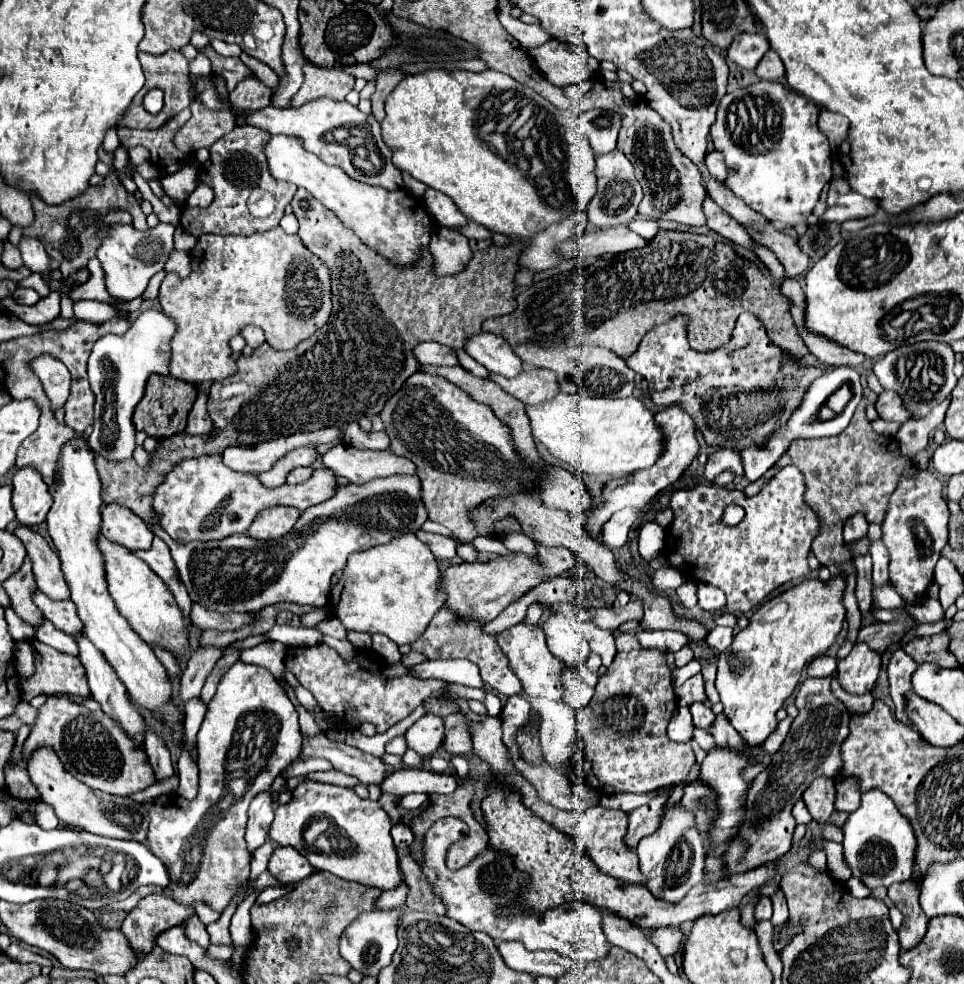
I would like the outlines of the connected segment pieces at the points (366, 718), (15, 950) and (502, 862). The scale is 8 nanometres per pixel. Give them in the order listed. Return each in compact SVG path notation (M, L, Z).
M325 643L311 647L289 647L285 657L285 667L299 679L299 683L313 693L323 713L337 725L343 727L347 713L355 715L359 723L373 723L377 733L385 733L391 725L405 719L415 707L419 707L429 697L455 695L459 699L483 699L481 689L469 689L465 685L447 683L439 679L419 679L409 673L401 677L385 677L383 669L387 667L385 659L373 653L371 649L357 651L353 661L345 661L335 649Z
M11 943L5 953L7 953L7 957L11 957L13 961L20 963L37 963L37 965L49 965L49 967L53 965L51 959L43 957L43 955L39 955L39 953L35 953L35 951L29 951L29 949L25 949L23 945L19 945L19 943Z
M455 817L439 819L425 835L425 861L421 863L421 869L427 875L429 883L435 887L435 895L439 895L447 905L447 915L451 919L459 921L471 931L483 931L495 941L521 941L527 949L553 949L579 961L599 961L607 957L611 943L603 933L603 913L587 901L563 903L555 909L549 909L547 913L539 913L539 917L531 913L497 917L495 909L499 905L511 903L519 895L519 889L527 883L527 877L513 867L507 855L495 853L493 849L487 849L483 855L475 857L467 867L459 871L447 869L445 855L449 845L463 839L465 835L467 825L463 825L463 821Z

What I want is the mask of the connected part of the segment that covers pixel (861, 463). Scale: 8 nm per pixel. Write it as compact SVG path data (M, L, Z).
M867 397L861 399L861 403L855 409L855 415L849 423L849 427L835 435L835 437L823 437L823 439L807 439L807 441L795 441L789 451L777 461L773 469L769 469L761 479L749 483L743 493L755 495L763 483L767 483L779 469L785 465L795 465L803 471L805 481L807 481L807 493L805 501L819 513L821 517L821 531L813 541L813 555L831 571L833 577L841 575L845 577L845 597L843 597L843 607L847 609L847 623L849 623L849 635L845 643L841 645L837 659L847 657L855 645L859 627L861 627L861 611L857 607L857 597L855 597L855 577L857 569L851 563L851 553L843 549L843 525L849 517L855 513L863 513L869 523L883 523L883 517L887 515L887 505L893 489L899 483L899 477L913 477L915 467L907 457L899 453L899 441L895 437L885 437L881 433L875 433L871 427L871 421L867 419L865 407L867 407Z

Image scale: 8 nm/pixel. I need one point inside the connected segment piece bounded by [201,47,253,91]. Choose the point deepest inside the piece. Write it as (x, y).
(232, 69)

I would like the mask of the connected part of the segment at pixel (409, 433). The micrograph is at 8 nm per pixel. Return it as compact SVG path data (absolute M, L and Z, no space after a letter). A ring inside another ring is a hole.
M413 373L405 385L399 389L397 395L393 395L379 417L385 423L385 431L391 439L389 451L401 457L407 457L409 461L415 463L417 475L421 477L421 491L423 491L423 503L429 511L429 519L435 523L445 525L453 539L459 544L466 543L479 537L479 531L475 527L475 521L471 517L471 511L477 509L483 501L495 499L495 497L509 497L515 493L525 493L525 491L535 491L537 497L551 509L561 509L569 517L581 519L583 525L587 525L587 513L591 513L591 493L587 485L583 483L581 477L573 475L571 471L555 465L545 465L543 469L531 467L515 449L511 429L495 417L495 413L483 405L473 401L465 391L459 387L443 381L437 375L427 375L427 373Z

